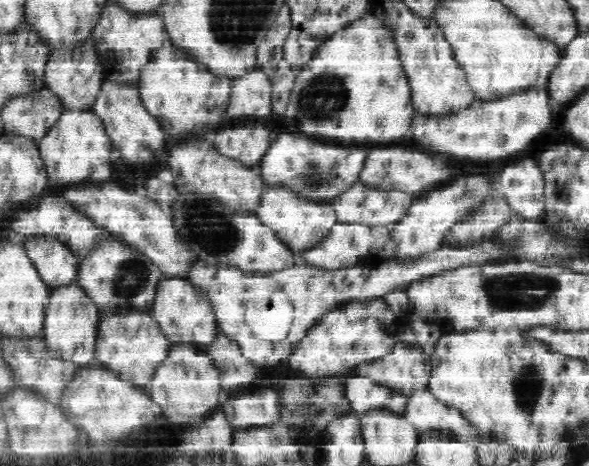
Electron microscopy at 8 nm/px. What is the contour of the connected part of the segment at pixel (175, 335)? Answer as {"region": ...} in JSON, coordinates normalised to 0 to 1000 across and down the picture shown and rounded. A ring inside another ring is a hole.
{"region":[[[273,586],[270,603],[267,603],[260,648],[260,680],[268,689],[277,715],[280,715],[290,736],[328,732],[328,736],[340,736],[341,747],[348,747],[351,736],[358,736],[358,727],[365,723],[370,706],[357,642],[341,618],[317,597]]]}

